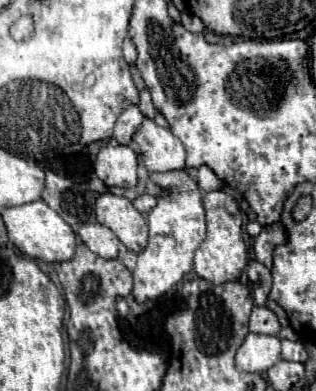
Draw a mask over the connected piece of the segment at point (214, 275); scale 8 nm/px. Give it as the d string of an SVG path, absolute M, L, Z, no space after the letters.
M215 190L203 196L203 206L207 214L207 238L195 252L195 272L207 282L223 284L229 280L237 280L247 266L247 246L241 236L241 210L233 196Z

